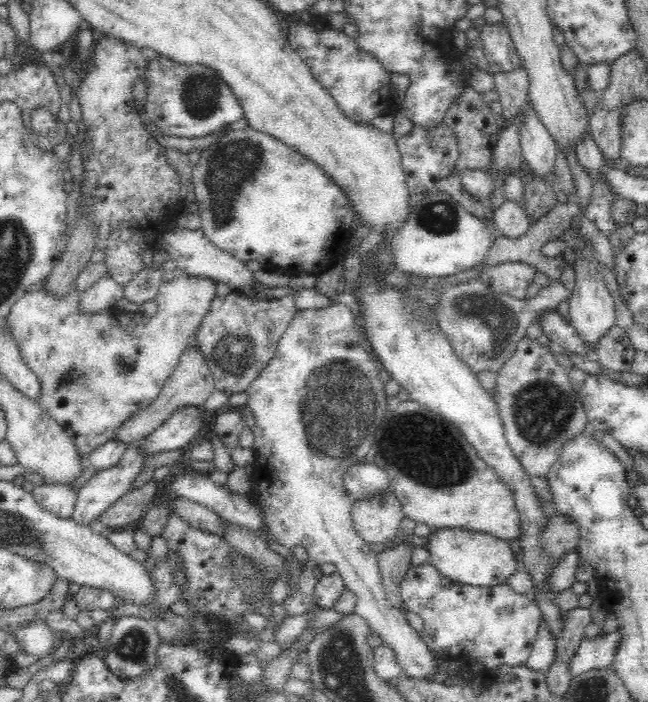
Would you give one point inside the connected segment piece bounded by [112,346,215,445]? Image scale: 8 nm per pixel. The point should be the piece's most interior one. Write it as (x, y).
(190, 384)

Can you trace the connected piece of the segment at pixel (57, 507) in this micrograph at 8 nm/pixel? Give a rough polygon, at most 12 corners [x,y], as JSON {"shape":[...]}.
{"shape":[[37,482],[38,504],[63,519],[74,512],[78,489]]}

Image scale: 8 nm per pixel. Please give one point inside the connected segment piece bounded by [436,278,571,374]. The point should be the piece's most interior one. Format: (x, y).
(483, 327)

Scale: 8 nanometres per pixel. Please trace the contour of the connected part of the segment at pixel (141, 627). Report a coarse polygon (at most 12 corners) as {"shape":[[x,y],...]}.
{"shape":[[154,621],[113,624],[105,663],[122,679],[145,677],[162,643]]}

